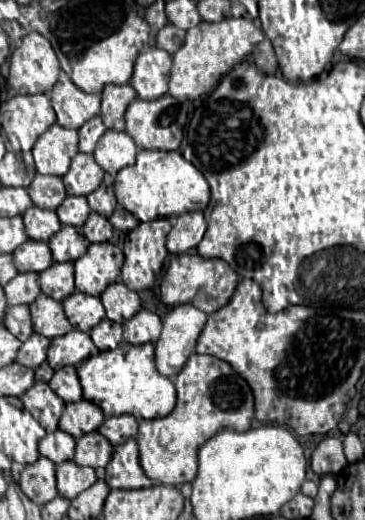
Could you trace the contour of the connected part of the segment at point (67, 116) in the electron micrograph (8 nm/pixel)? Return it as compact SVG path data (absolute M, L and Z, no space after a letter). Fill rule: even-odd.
M61 72L55 88L51 90L51 104L57 112L57 124L79 130L87 120L99 114L101 96L83 92L69 80L65 72Z

